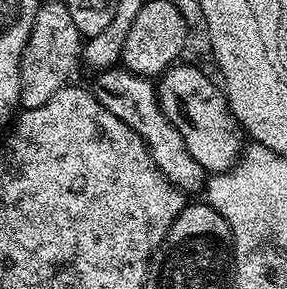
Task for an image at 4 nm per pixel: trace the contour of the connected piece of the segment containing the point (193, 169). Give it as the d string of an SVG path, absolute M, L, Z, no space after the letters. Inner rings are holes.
M123 66L110 67L106 71L99 72L96 80L90 83L90 90L99 103L106 105L118 121L130 125L138 137L142 137L144 144L148 146L148 152L156 167L179 191L191 193L191 191L203 192L206 187L206 172L198 161L186 149L186 141L182 141L182 133L170 125L166 113L162 113L162 105L156 96L156 83L151 78L135 75L132 71L125 71Z

